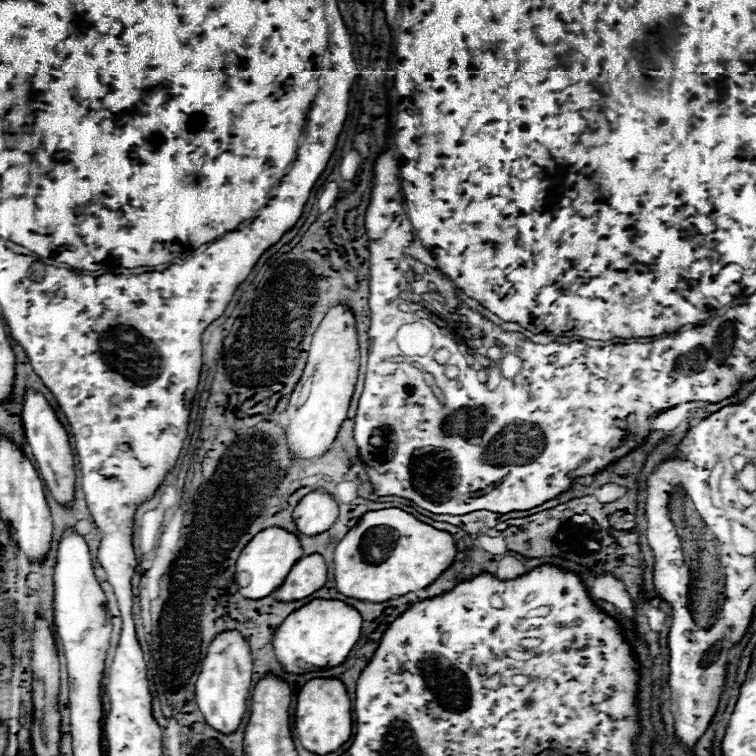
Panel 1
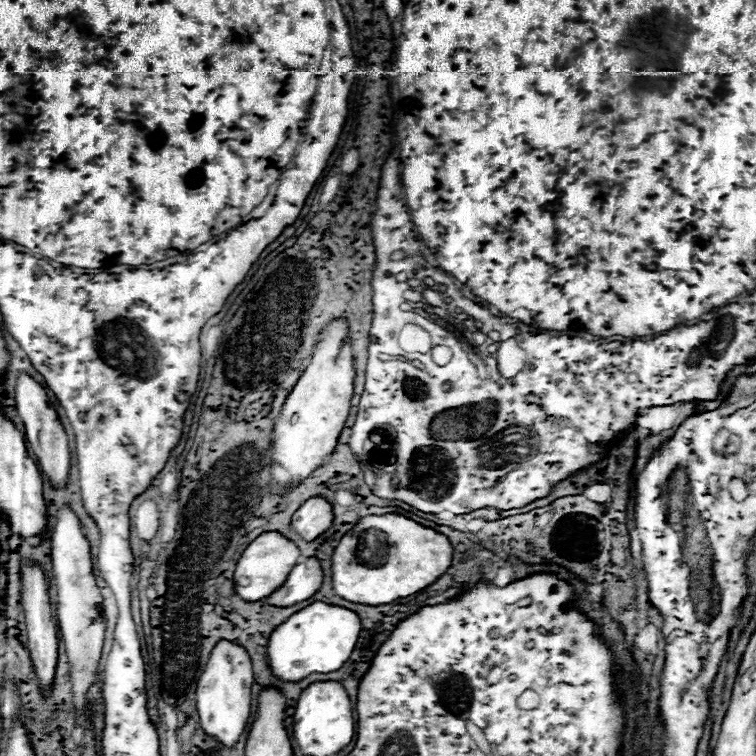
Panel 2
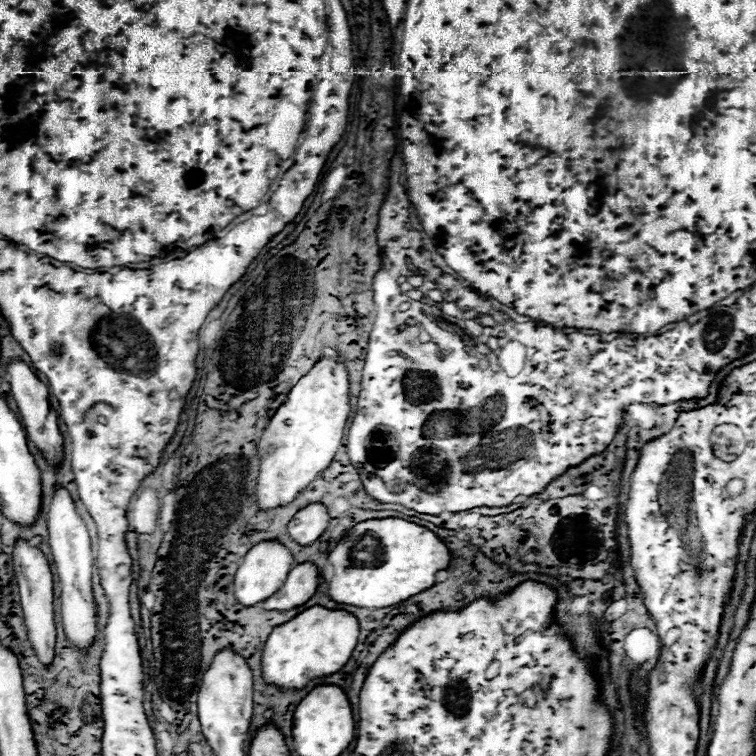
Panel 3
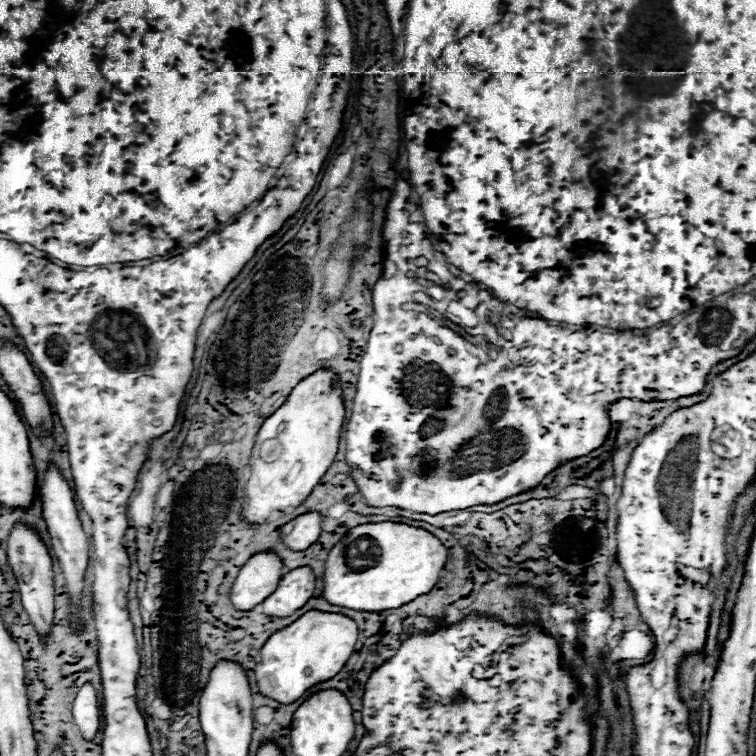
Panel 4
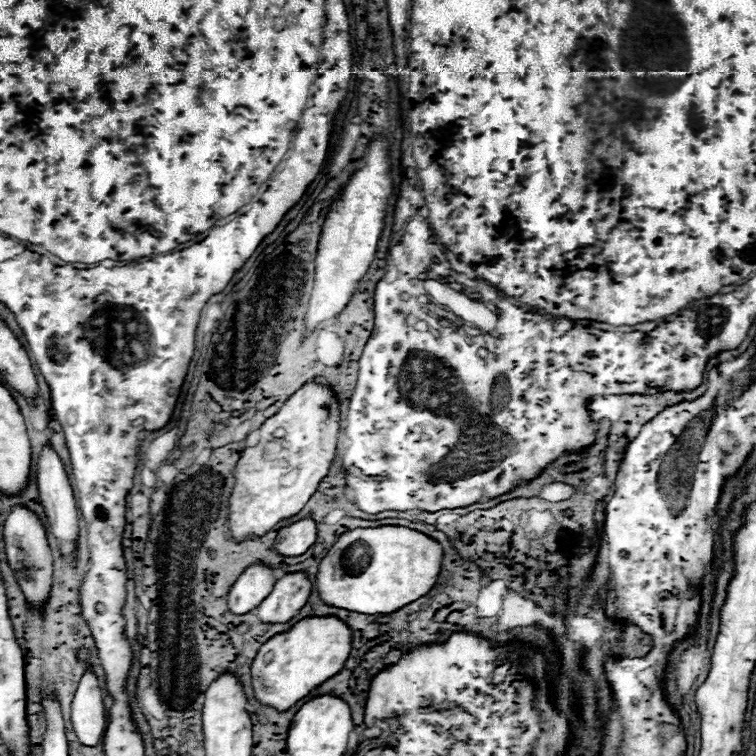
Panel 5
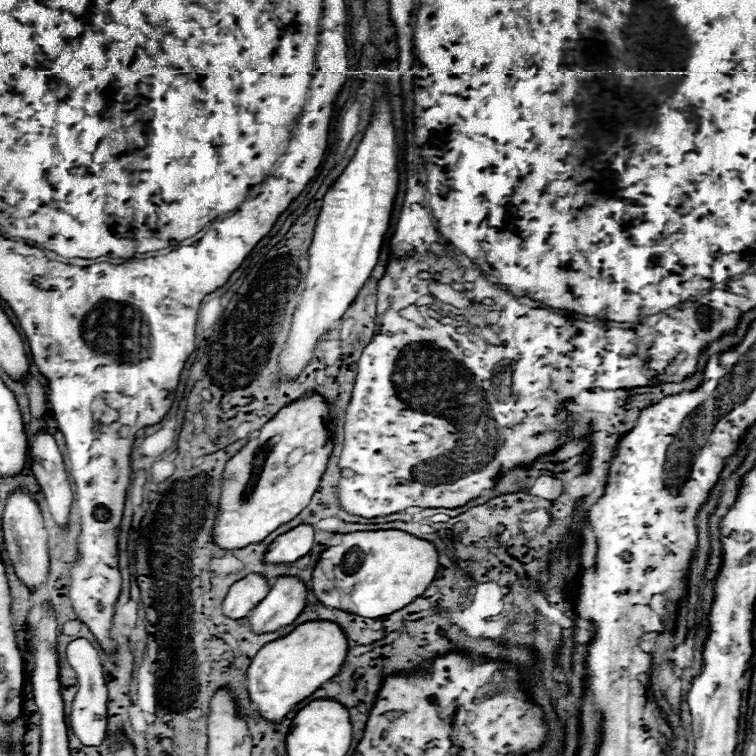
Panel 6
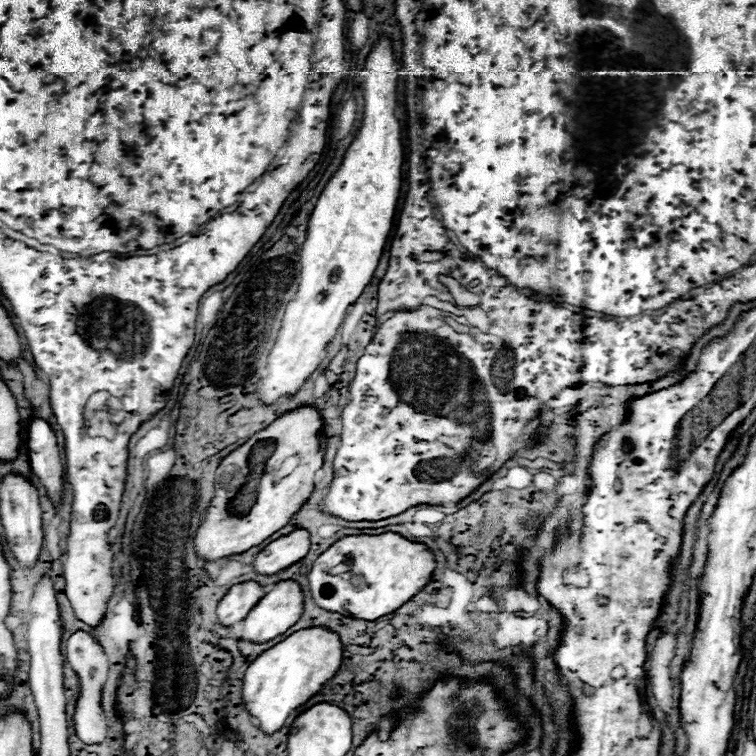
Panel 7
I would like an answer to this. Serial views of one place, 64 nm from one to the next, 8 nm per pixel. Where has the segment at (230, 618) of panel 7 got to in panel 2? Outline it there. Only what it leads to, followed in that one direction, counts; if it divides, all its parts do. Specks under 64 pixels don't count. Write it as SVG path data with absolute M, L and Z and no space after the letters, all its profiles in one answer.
M264 532L256 540L252 540L252 544L248 544L244 554L240 556L234 572L234 590L242 600L248 602L262 600L268 594L272 594L276 588L280 588L280 584L284 584L288 572L298 562L300 562L300 550L292 540L288 540L280 532Z

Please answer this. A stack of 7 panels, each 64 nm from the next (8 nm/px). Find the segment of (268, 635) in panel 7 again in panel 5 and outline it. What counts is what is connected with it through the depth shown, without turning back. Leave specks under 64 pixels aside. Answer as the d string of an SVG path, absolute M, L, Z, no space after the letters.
M306 572L284 574L276 582L276 588L252 612L268 624L290 620L304 608L310 592L312 592L312 582Z

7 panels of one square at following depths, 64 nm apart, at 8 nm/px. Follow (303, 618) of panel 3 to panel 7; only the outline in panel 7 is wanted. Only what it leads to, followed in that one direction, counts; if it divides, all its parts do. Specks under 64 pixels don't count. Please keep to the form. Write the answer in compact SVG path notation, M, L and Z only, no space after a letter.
M326 626L302 628L290 634L286 640L264 650L246 670L242 698L254 722L268 734L280 730L288 714L304 704L310 696L322 690L322 686L338 672L342 664L340 636Z

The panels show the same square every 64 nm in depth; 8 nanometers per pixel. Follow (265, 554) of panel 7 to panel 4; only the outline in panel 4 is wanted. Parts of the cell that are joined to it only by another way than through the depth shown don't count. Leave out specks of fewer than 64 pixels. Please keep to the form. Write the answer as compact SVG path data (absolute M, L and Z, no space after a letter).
M306 512L282 526L282 540L292 550L306 550L322 532L322 516L318 512Z

